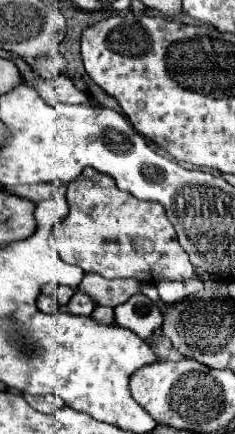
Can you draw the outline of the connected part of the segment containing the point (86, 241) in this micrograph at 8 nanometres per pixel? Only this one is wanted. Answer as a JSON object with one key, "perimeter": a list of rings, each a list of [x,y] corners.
{"perimeter":[[[85,168],[77,180],[67,184],[67,204],[69,214],[55,226],[49,238],[63,262],[79,266],[85,272],[97,272],[103,278],[137,278],[141,282],[189,280],[197,274],[189,256],[179,246],[175,228],[167,220],[163,206],[159,202],[143,202],[127,192],[121,192],[111,176],[101,174],[95,168]]]}

